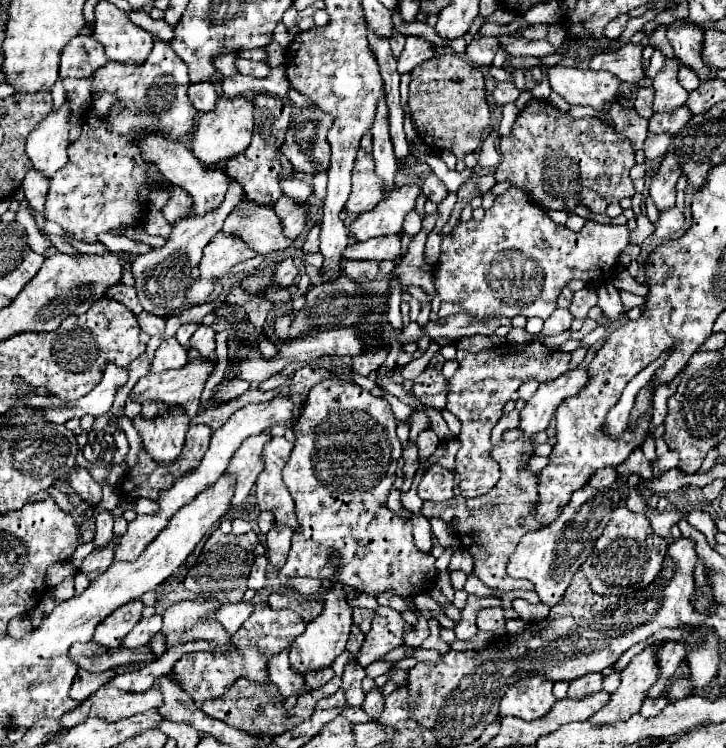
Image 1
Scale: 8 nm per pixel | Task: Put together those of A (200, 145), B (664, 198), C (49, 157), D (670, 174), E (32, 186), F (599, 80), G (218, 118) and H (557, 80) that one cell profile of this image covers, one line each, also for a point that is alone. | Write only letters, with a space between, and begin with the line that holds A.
A G
B D
C
E
F H

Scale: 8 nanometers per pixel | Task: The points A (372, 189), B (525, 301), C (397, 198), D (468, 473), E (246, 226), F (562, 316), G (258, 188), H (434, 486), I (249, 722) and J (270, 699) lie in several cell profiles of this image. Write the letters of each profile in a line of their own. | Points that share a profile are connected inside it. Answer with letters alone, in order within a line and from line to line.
A
B
C
D
E
F
G
H
I J

